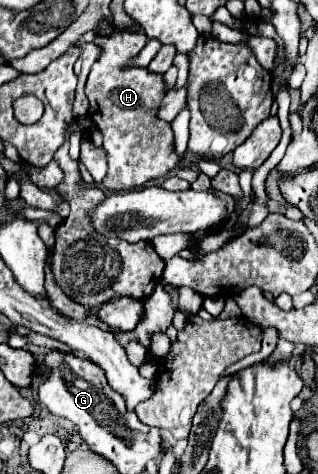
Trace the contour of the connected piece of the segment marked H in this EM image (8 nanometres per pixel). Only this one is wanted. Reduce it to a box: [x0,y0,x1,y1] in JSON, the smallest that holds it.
[86,31,180,191]

